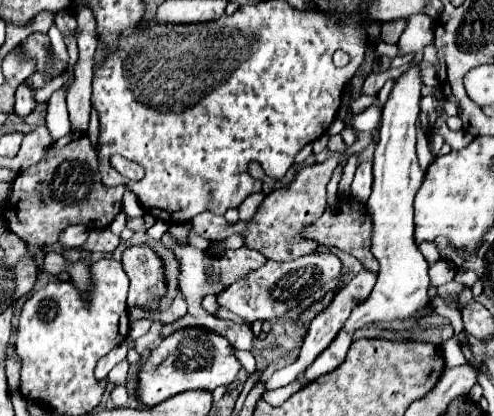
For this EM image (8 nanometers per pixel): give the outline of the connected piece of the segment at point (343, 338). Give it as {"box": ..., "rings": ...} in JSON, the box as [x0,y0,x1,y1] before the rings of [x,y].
{"box":[303,67,429,381],"rings":[[[411,67],[405,75],[395,81],[395,87],[385,103],[383,119],[381,119],[381,133],[379,143],[375,149],[373,161],[373,191],[367,201],[369,215],[373,219],[373,255],[379,261],[379,277],[369,295],[369,299],[355,307],[349,321],[341,329],[341,333],[333,339],[333,343],[307,367],[303,379],[315,381],[317,377],[337,369],[351,345],[351,335],[361,329],[363,325],[377,323],[385,327],[401,325],[429,303],[427,287],[427,261],[415,245],[413,239],[413,199],[423,183],[423,171],[419,169],[417,155],[415,155],[415,133],[417,133],[417,115],[419,115],[419,99],[421,99],[421,79],[419,67]]]}

